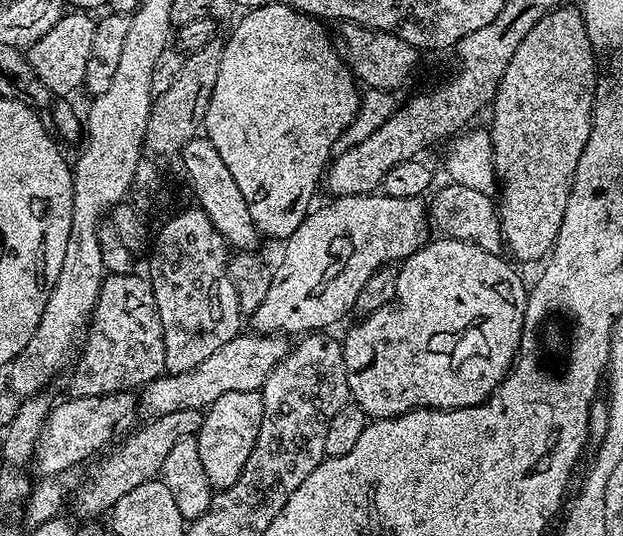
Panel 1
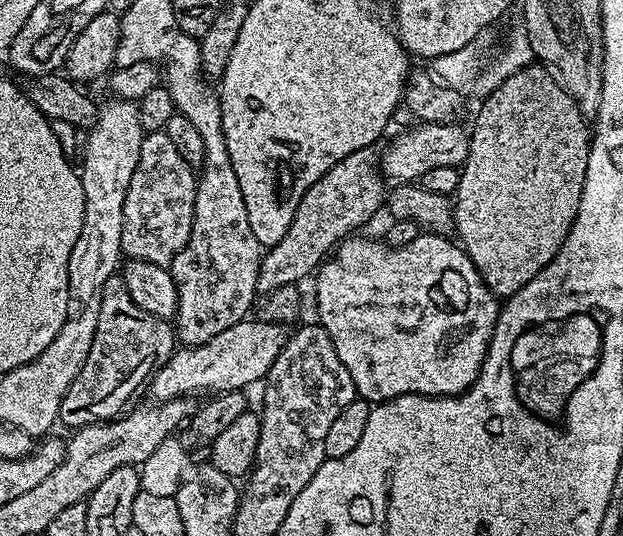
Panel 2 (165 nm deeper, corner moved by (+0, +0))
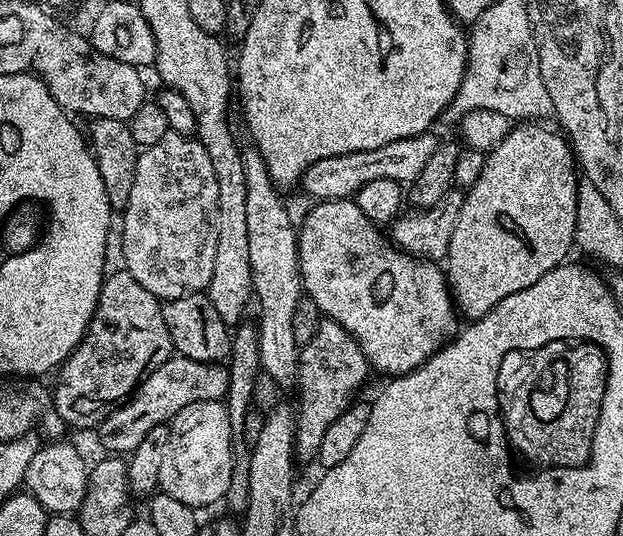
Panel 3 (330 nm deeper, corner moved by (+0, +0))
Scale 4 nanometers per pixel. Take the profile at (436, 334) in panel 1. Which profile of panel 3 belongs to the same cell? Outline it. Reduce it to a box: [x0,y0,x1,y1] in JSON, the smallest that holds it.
[298,199,458,378]

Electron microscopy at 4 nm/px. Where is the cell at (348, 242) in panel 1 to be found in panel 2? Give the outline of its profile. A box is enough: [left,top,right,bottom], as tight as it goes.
[150,318,286,402]

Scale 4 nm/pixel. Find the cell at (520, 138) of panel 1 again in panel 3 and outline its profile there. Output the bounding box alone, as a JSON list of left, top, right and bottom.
[446,122,582,321]

